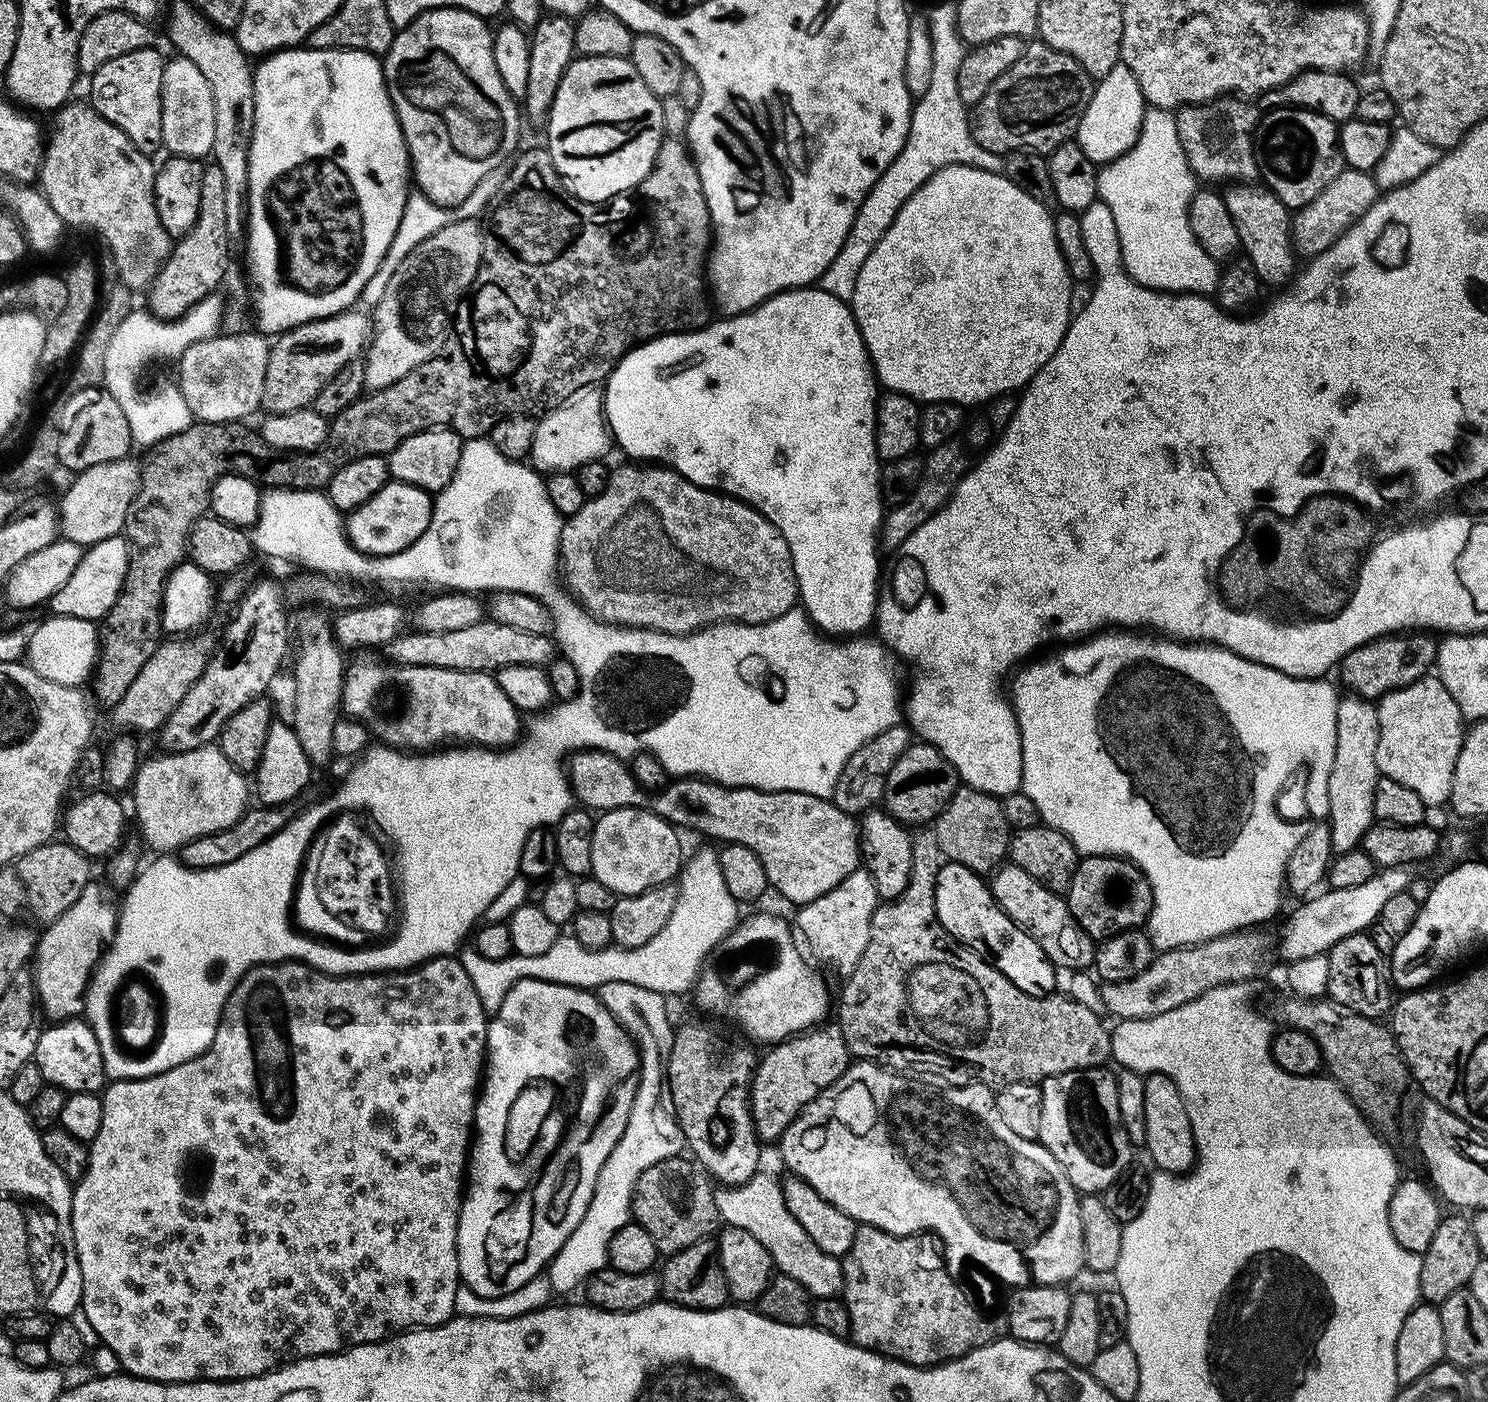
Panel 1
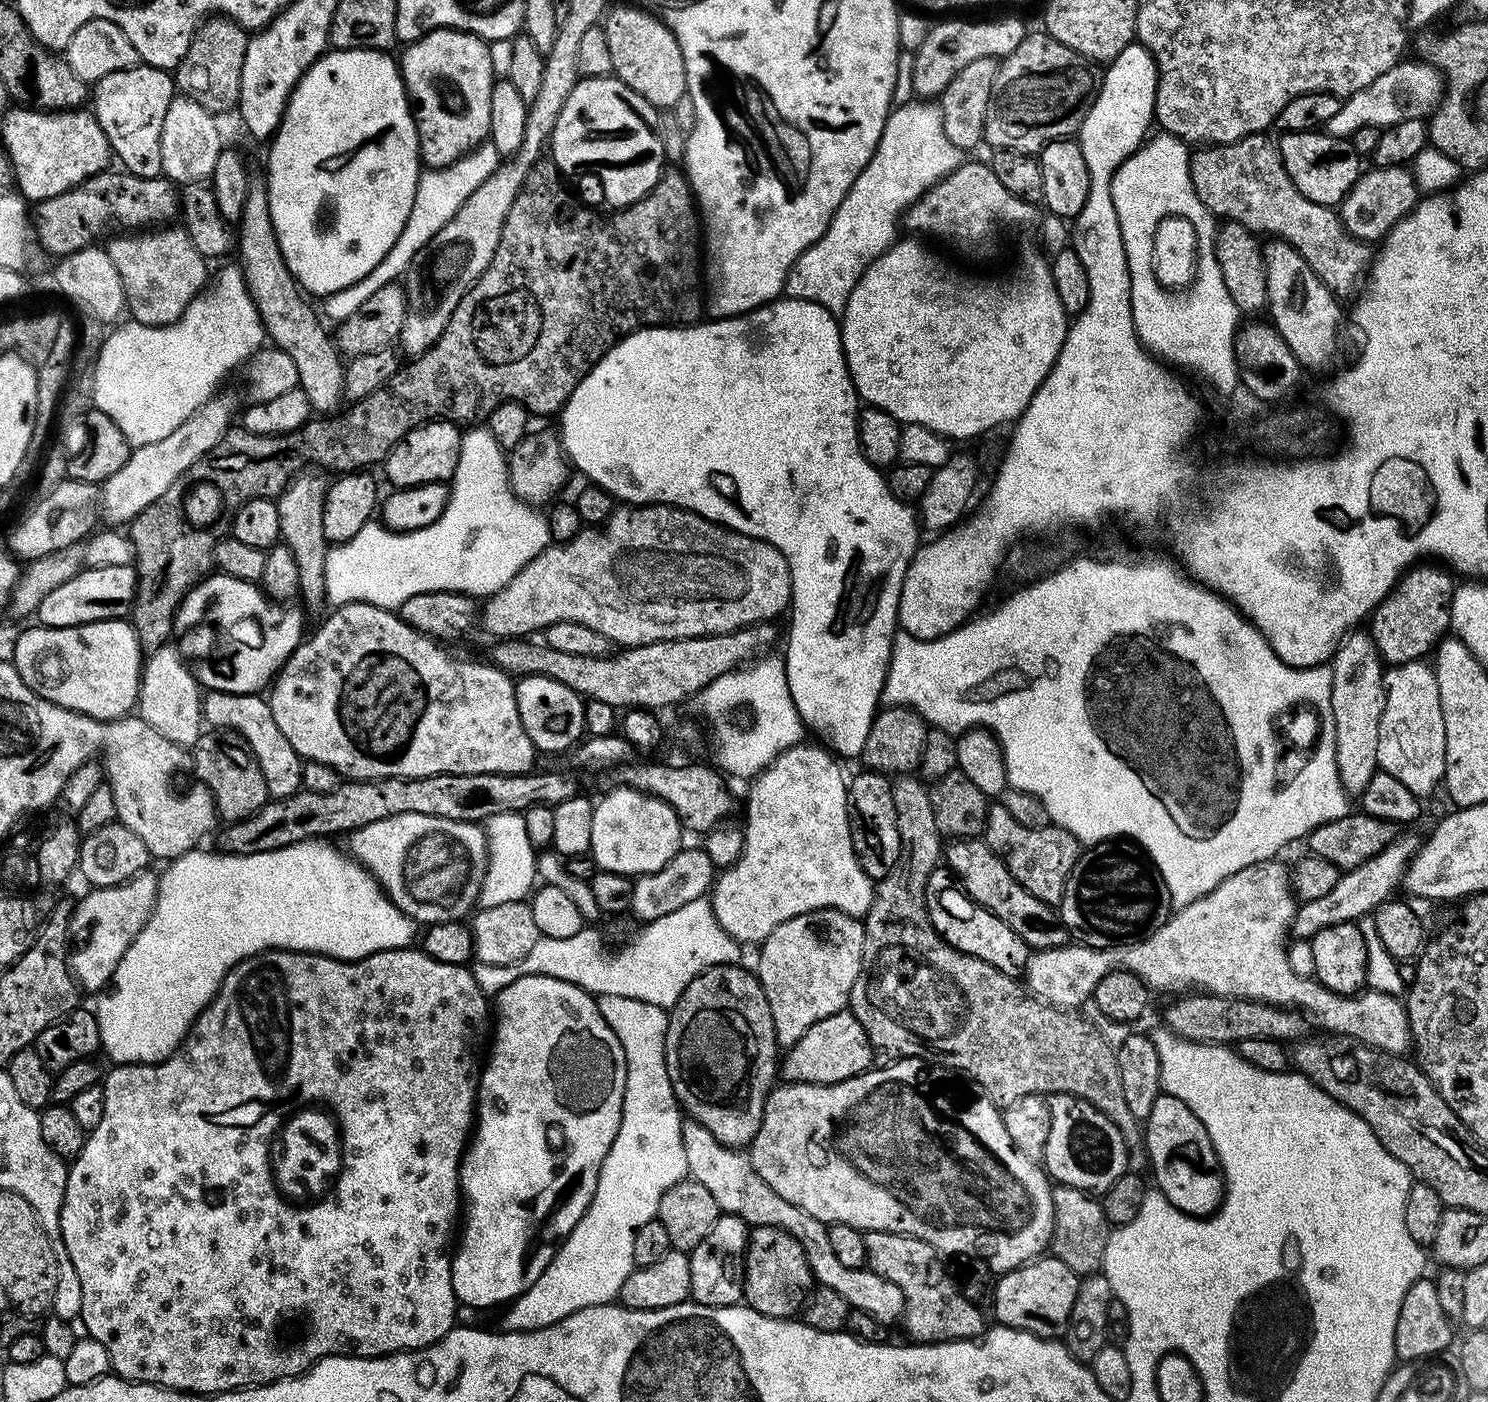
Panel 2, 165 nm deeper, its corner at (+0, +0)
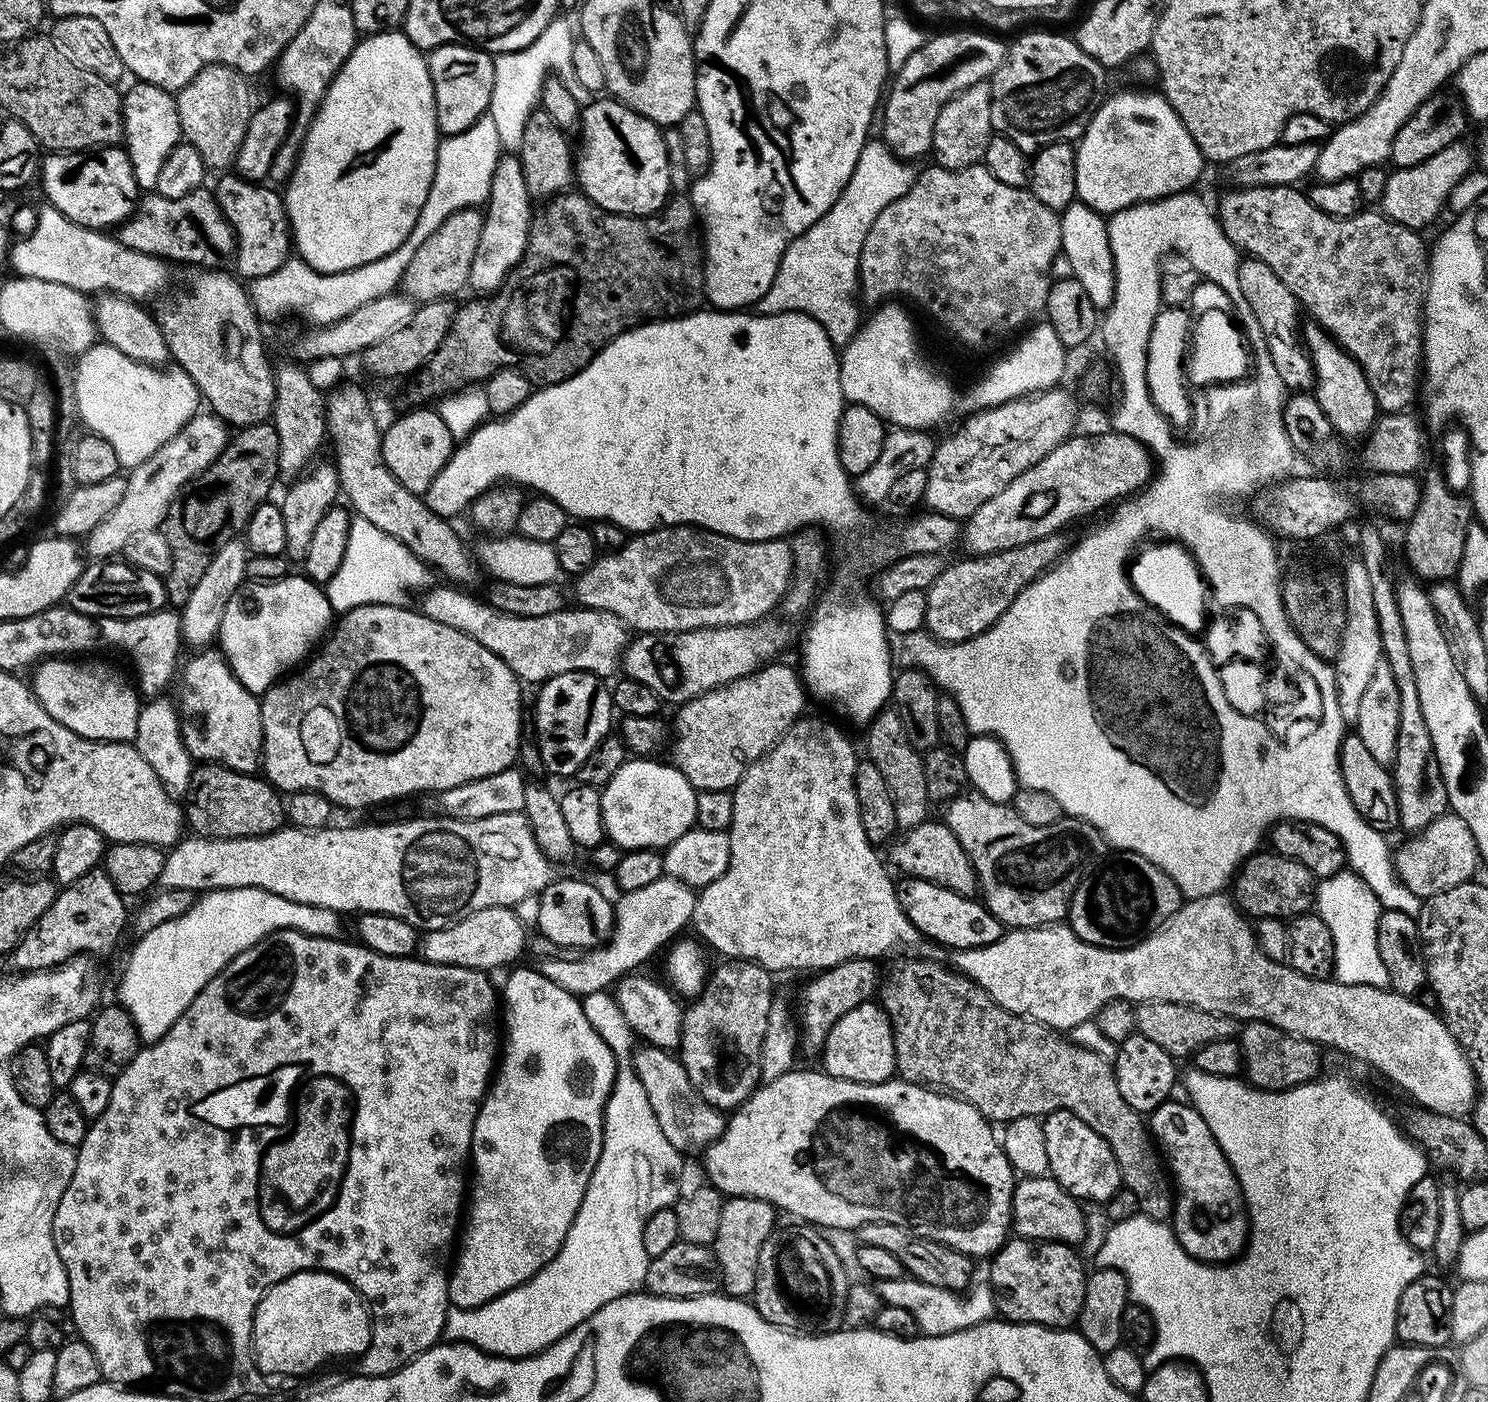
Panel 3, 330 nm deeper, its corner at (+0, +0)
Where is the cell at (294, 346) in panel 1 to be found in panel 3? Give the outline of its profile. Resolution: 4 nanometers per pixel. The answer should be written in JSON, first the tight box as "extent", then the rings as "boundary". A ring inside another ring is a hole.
{"extent":[403,207,484,302],"boundary":[[[479,207],[463,208],[450,214],[450,218],[446,218],[446,222],[442,222],[442,226],[438,226],[438,230],[434,230],[418,250],[414,250],[414,258],[404,271],[403,295],[416,302],[427,302],[446,300],[455,297],[455,292],[465,291],[470,262],[474,262],[483,225],[484,214]]]}

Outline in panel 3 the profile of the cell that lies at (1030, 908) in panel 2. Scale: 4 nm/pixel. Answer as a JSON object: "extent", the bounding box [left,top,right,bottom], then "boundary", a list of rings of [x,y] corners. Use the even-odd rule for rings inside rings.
{"extent":[890,818,978,897],"boundary":[[[929,818],[924,823],[907,829],[899,838],[893,839],[890,844],[893,862],[904,871],[905,877],[934,882],[963,896],[975,897],[978,892],[976,872],[972,869],[966,850],[962,850],[962,842],[954,838],[947,824],[936,820]]]}

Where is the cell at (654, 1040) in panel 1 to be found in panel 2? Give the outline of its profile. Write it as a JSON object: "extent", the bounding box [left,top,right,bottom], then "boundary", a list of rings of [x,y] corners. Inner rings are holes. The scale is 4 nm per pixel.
{"extent":[503,994,688,1332],"boundary":[[[606,994],[596,1000],[602,1018],[614,1030],[626,1054],[626,1094],[622,1106],[622,1122],[618,1134],[600,1167],[600,1177],[590,1206],[574,1226],[574,1230],[556,1249],[556,1257],[528,1289],[507,1305],[503,1327],[510,1332],[529,1332],[558,1323],[562,1318],[583,1308],[611,1304],[619,1297],[622,1282],[636,1267],[634,1262],[634,1234],[638,1226],[657,1219],[662,1194],[679,1180],[688,1176],[686,1150],[682,1146],[682,1112],[666,1070],[664,1043],[668,1029],[668,1012],[638,998],[618,998]]]}

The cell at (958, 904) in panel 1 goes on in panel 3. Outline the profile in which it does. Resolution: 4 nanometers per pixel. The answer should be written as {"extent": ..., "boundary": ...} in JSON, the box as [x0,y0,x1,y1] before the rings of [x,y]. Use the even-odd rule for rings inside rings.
{"extent":[896,879,1006,950],"boundary":[[[901,879],[896,884],[896,897],[910,922],[920,931],[921,937],[937,940],[948,950],[981,948],[998,942],[1006,929],[979,899],[963,896],[949,888],[925,880]]]}

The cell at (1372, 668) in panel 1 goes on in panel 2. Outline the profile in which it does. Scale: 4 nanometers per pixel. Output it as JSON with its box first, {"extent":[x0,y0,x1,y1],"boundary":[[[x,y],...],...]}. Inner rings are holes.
{"extent":[1370,562,1454,665],"boundary":[[[1421,562],[1409,568],[1371,614],[1370,635],[1385,665],[1423,661],[1427,657],[1424,655],[1427,652],[1429,655],[1449,635],[1454,576],[1451,571],[1435,568],[1432,564],[1435,563]]]}

